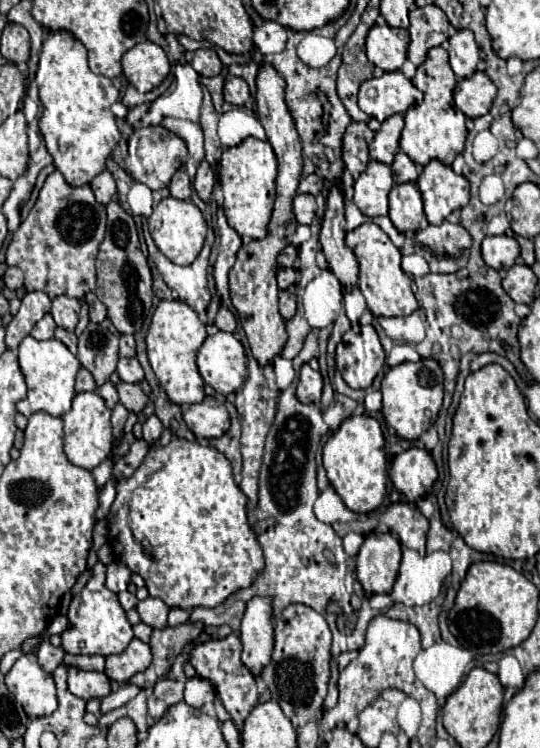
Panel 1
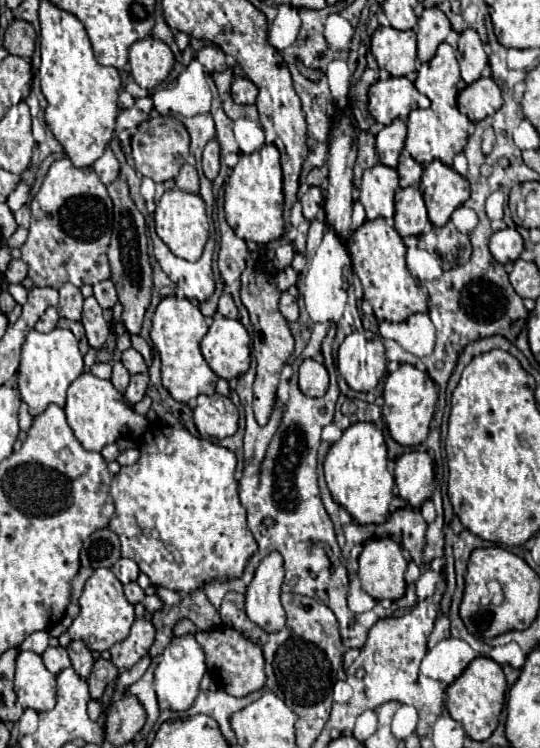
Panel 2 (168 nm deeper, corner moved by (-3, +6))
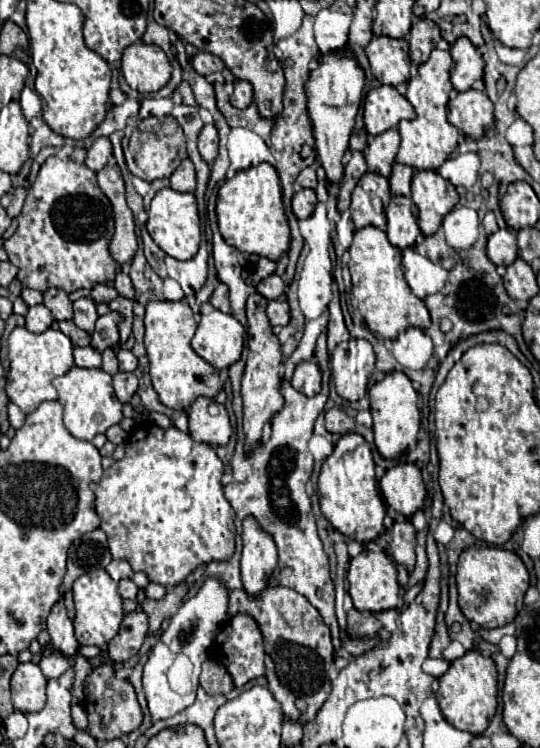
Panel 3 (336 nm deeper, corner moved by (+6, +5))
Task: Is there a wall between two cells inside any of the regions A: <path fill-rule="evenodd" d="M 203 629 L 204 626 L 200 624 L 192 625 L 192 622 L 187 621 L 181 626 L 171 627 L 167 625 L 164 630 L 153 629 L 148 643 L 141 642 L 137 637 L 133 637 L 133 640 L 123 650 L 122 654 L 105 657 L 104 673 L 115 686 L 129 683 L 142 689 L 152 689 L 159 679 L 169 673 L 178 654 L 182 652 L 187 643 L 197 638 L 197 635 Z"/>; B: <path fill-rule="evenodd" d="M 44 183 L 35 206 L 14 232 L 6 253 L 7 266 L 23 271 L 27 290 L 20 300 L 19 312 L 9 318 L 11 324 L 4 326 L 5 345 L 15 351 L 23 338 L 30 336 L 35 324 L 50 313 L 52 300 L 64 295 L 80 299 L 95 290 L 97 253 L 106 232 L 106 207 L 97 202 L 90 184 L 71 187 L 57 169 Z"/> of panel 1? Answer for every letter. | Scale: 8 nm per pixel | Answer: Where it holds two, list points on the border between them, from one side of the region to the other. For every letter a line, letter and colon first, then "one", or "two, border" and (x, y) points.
A: two, border (148, 642), (151, 647), (150, 663), (143, 671), (138, 671), (128, 682)
B: two, border (27, 292), (39, 290), (51, 300)

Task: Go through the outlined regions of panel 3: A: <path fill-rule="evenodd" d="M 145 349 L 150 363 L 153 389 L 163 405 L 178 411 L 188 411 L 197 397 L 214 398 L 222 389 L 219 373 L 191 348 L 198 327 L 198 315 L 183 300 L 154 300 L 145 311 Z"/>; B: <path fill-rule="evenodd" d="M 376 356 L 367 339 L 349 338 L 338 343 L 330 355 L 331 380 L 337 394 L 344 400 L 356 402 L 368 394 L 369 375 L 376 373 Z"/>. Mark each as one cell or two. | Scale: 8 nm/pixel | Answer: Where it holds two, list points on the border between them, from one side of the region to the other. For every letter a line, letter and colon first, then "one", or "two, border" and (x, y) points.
A: one
B: one

